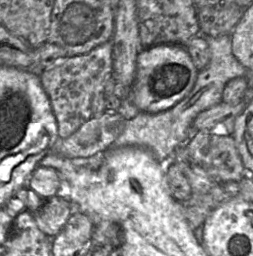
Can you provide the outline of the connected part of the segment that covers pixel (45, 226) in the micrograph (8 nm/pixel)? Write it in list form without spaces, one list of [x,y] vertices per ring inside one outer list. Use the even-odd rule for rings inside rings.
[[[54,196],[46,199],[33,216],[38,228],[53,238],[62,230],[74,210],[75,207],[66,196]]]

